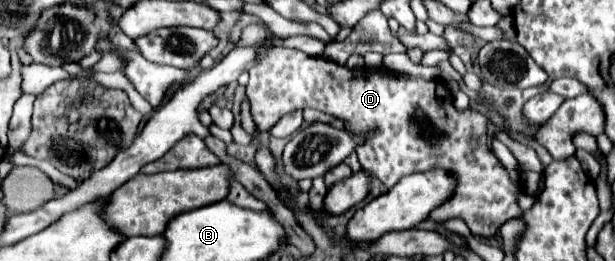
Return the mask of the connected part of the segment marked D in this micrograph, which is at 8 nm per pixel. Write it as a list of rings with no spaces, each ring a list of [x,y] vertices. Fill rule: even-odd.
[[[281,46],[273,48],[273,50],[269,50],[269,52],[261,52],[259,64],[253,66],[253,72],[249,72],[249,74],[251,74],[251,78],[249,78],[249,84],[247,84],[247,100],[249,100],[249,106],[251,106],[253,122],[257,124],[257,130],[259,130],[259,132],[269,132],[269,130],[279,122],[279,118],[281,118],[285,112],[315,108],[315,110],[321,110],[321,112],[325,112],[325,114],[333,114],[333,116],[341,118],[341,120],[345,122],[345,126],[351,126],[346,127],[346,129],[355,134],[369,133],[369,140],[365,140],[364,144],[359,145],[355,151],[357,156],[359,156],[361,168],[363,168],[365,172],[369,172],[371,176],[375,176],[377,180],[381,180],[387,188],[393,188],[403,176],[409,176],[409,174],[415,174],[415,172],[427,172],[427,170],[433,170],[433,168],[441,168],[441,170],[447,170],[449,174],[453,174],[455,180],[457,180],[455,192],[453,192],[453,196],[451,196],[449,200],[445,200],[445,204],[441,204],[439,208],[435,208],[435,210],[431,212],[431,220],[433,220],[433,222],[445,222],[445,220],[449,220],[449,218],[463,218],[463,220],[467,222],[467,226],[471,228],[473,234],[479,234],[479,236],[493,236],[493,234],[497,232],[497,228],[499,228],[503,222],[521,216],[521,208],[517,206],[517,190],[519,190],[519,186],[509,180],[507,170],[505,170],[505,168],[501,166],[501,162],[497,162],[497,158],[487,150],[487,144],[485,144],[485,140],[487,140],[487,120],[485,120],[485,116],[481,116],[481,114],[475,112],[475,110],[457,110],[457,108],[453,106],[453,96],[451,96],[451,92],[447,90],[447,86],[445,86],[443,80],[435,80],[435,82],[429,80],[429,82],[427,82],[427,80],[423,80],[423,78],[413,78],[413,76],[399,74],[399,72],[385,72],[385,74],[383,74],[383,72],[373,72],[373,70],[349,70],[349,68],[339,66],[339,64],[335,64],[335,62],[329,62],[329,60],[325,60],[325,58],[311,58],[311,56],[307,56],[307,54],[299,52],[299,50],[281,48]]]

